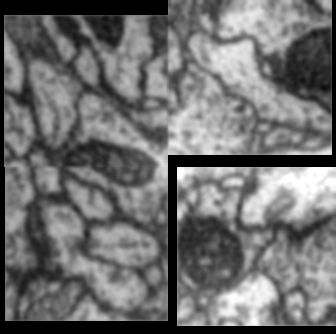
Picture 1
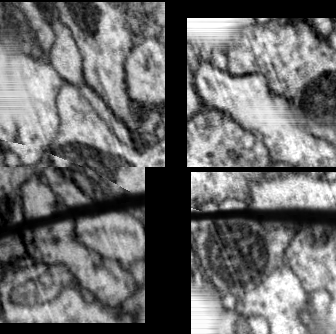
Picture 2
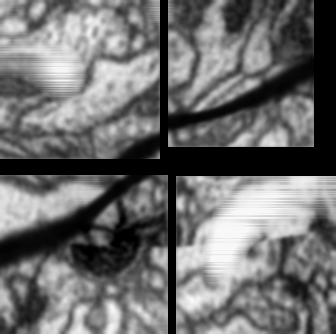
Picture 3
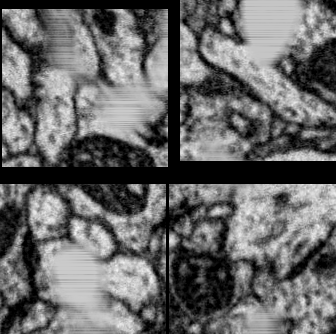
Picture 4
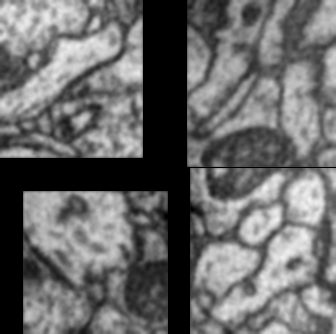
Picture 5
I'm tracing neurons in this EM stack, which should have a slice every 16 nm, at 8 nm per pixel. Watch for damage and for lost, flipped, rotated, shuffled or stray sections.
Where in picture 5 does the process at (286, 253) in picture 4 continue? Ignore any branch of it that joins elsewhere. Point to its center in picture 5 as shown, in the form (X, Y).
(83, 247)

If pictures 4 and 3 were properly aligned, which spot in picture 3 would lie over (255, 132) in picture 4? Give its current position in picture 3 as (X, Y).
(110, 152)

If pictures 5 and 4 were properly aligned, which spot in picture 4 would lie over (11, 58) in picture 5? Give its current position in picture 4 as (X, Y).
(311, 61)

